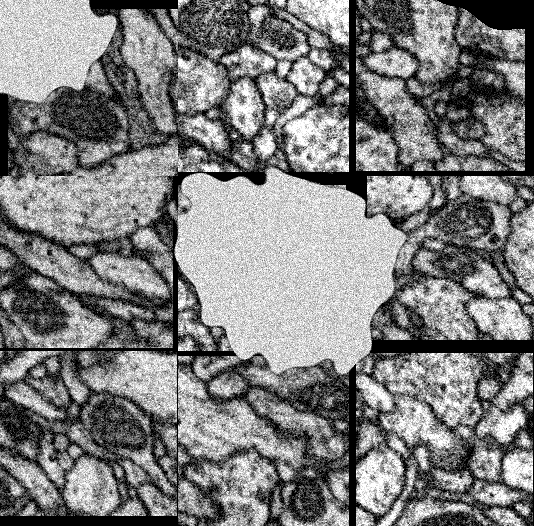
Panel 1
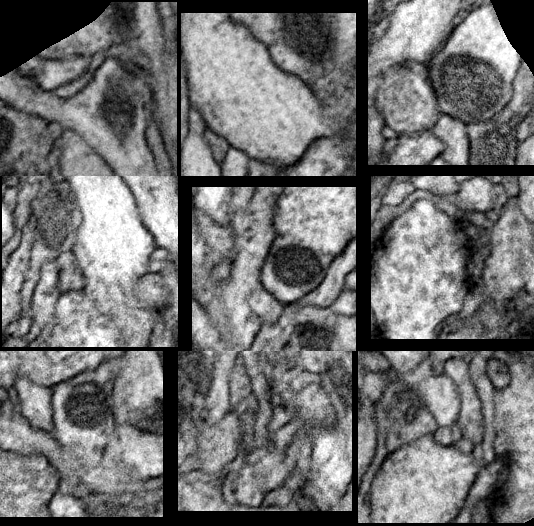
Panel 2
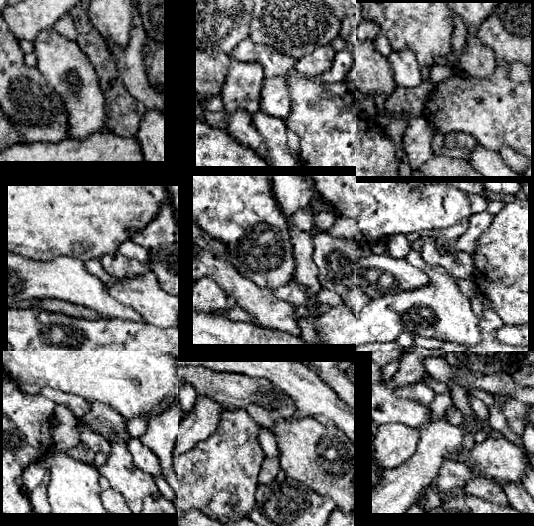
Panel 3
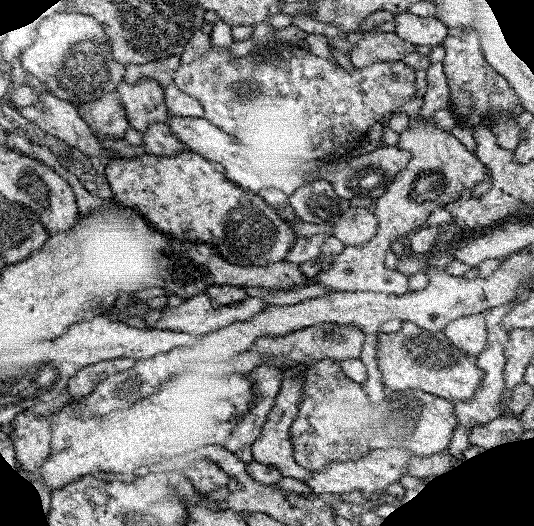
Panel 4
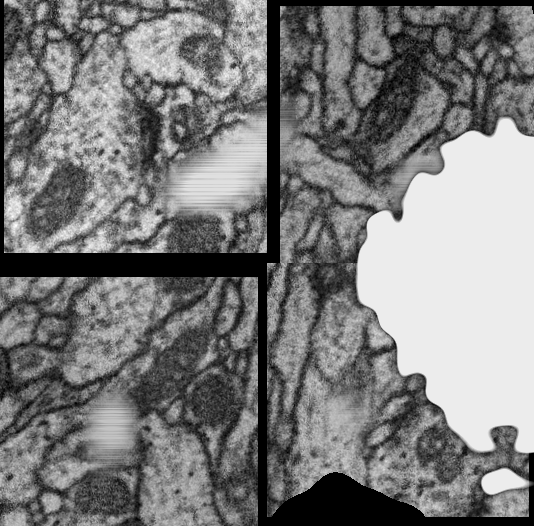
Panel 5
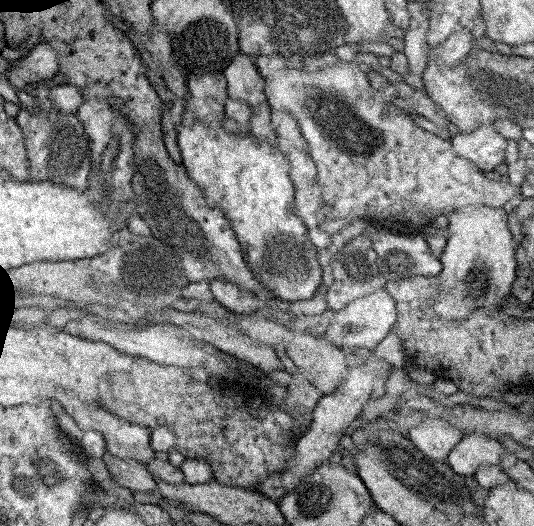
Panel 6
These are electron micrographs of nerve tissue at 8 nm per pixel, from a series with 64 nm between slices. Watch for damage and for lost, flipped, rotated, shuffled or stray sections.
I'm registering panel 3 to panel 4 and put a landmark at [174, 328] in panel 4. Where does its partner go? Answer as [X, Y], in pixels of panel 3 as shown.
[141, 308]

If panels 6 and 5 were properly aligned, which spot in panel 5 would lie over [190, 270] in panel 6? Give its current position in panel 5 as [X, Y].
[207, 357]

